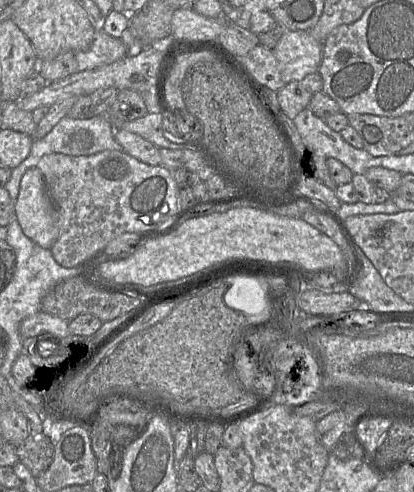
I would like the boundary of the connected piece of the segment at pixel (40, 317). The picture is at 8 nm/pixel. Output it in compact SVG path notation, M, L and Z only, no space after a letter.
M39 311L25 318L19 326L19 333L23 339L36 337L42 334L51 334L57 340L71 335L68 329L69 322L51 314Z

